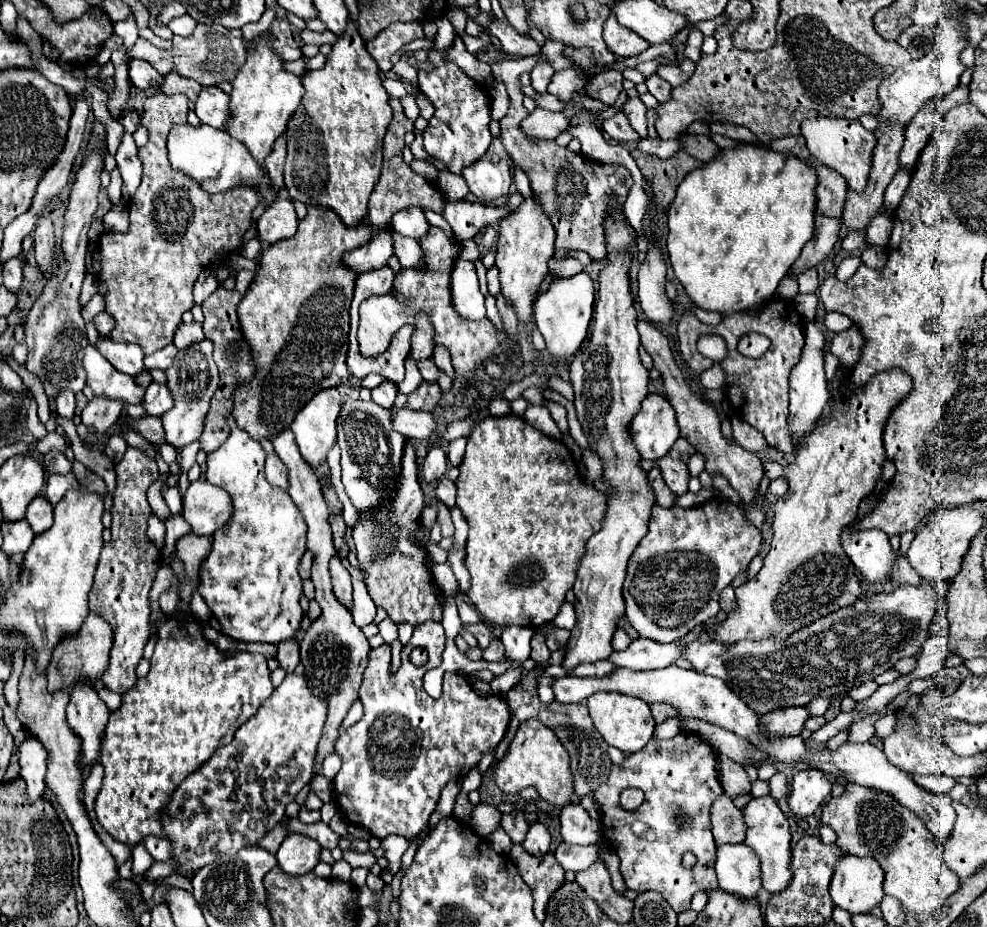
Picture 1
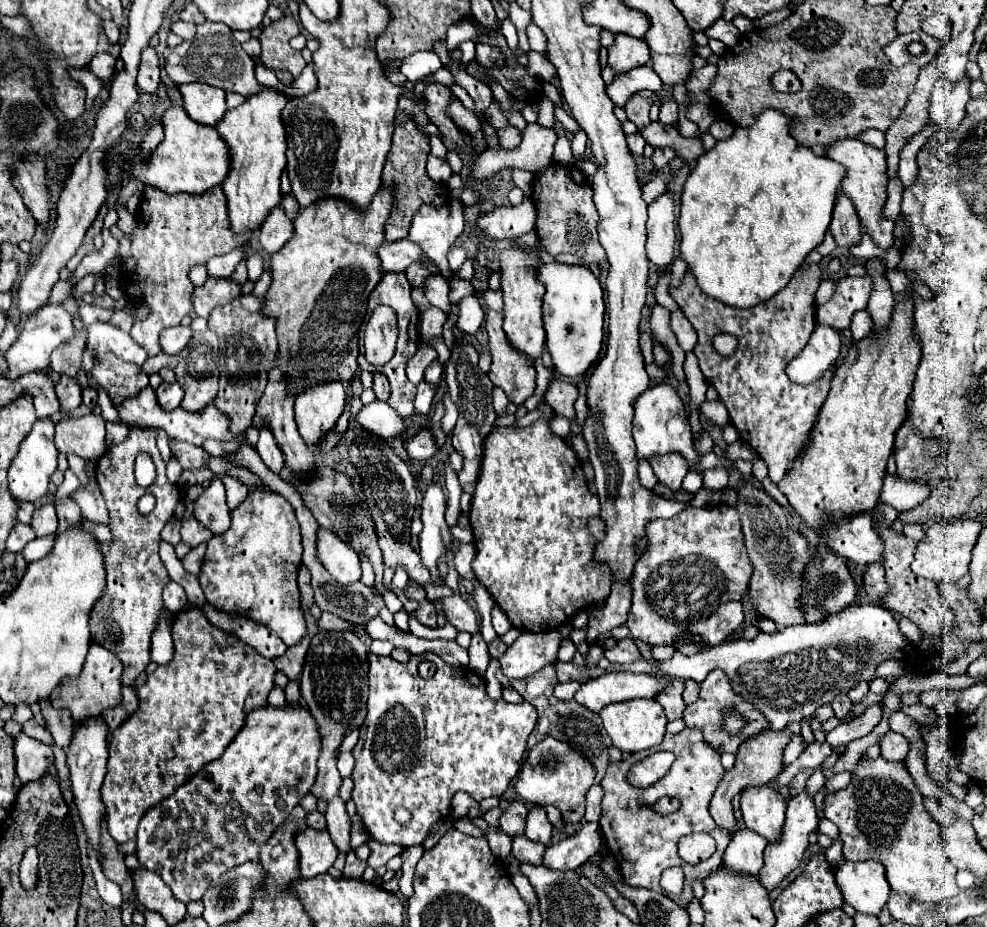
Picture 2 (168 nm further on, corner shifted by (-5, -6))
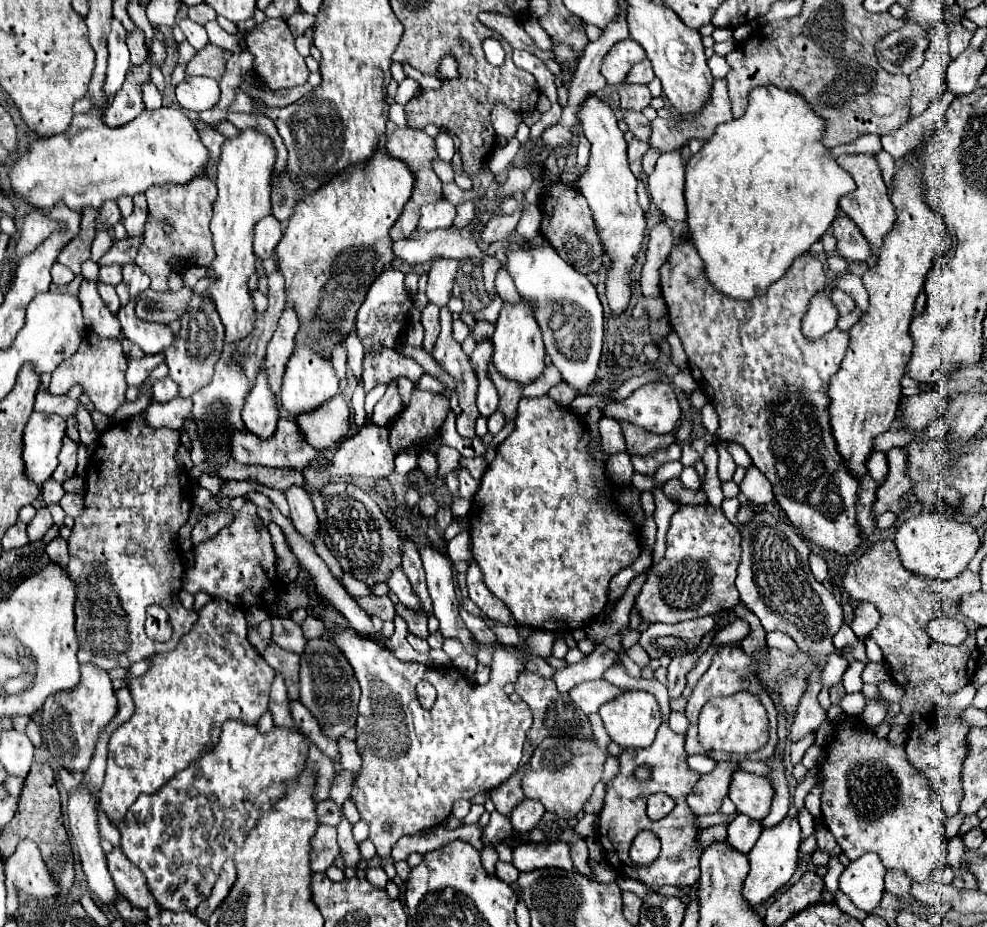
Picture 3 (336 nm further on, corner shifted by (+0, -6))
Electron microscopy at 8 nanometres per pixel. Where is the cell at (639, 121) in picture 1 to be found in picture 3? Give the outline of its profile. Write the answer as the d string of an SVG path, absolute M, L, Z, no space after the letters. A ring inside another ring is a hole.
M619 85L619 97L621 97L621 109L623 111L643 111L651 103L651 93L647 85Z

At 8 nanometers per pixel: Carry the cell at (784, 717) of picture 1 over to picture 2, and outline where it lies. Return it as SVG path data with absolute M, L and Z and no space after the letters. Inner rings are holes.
M792 723L786 731L780 731L780 733L772 731L772 729L762 731L756 737L742 743L742 747L740 747L740 751L736 755L734 767L724 773L722 783L718 783L718 787L716 787L716 791L714 791L712 799L710 799L710 815L720 827L730 829L732 833L738 831L738 823L734 819L732 803L730 803L732 797L738 795L746 785L758 785L758 781L770 781L782 771L782 753L784 753L784 747L790 743L794 733L800 733L800 723Z

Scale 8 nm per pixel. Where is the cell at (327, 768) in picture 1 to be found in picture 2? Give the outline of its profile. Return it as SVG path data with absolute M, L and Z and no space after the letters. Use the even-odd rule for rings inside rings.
M342 753L338 757L338 771L342 777L350 777L354 769L354 755L352 753Z

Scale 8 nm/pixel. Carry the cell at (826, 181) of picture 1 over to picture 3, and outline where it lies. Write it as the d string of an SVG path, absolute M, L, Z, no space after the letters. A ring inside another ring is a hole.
M839 215L833 223L833 237L837 239L837 253L851 261L871 261L871 251L861 235L859 227L845 215Z

